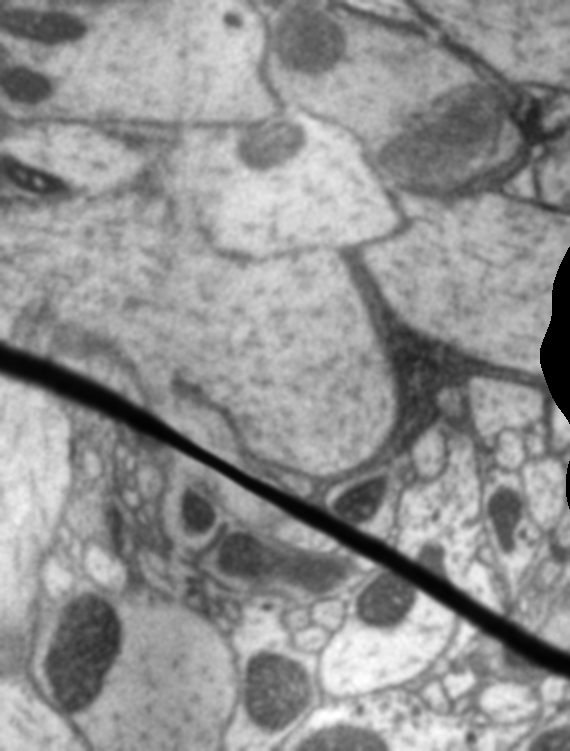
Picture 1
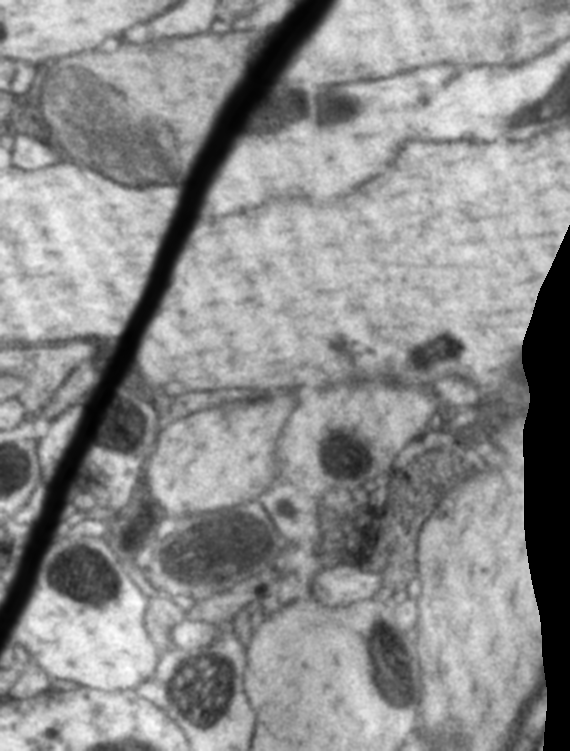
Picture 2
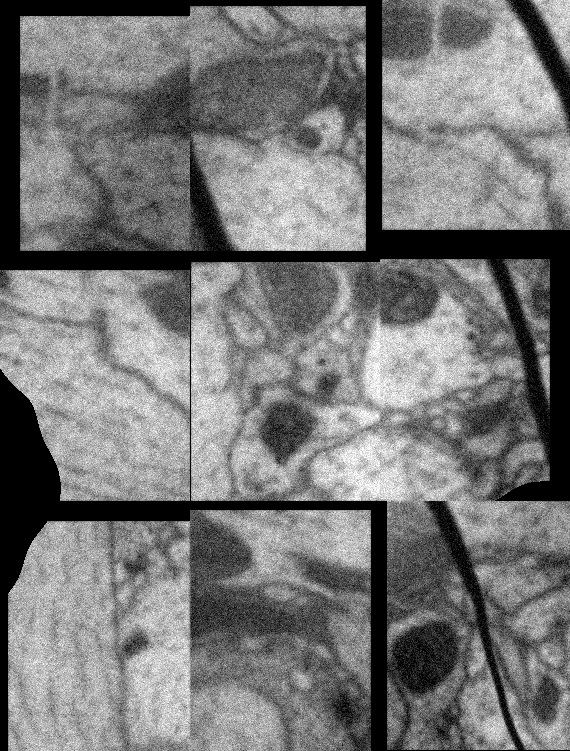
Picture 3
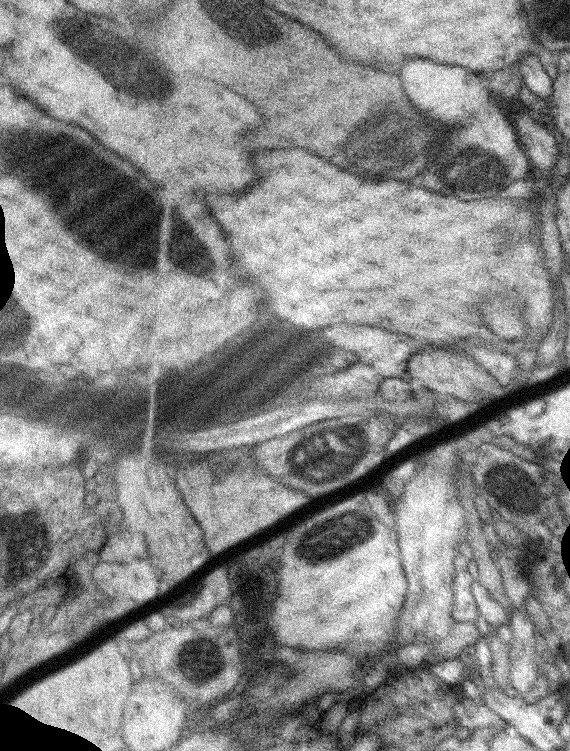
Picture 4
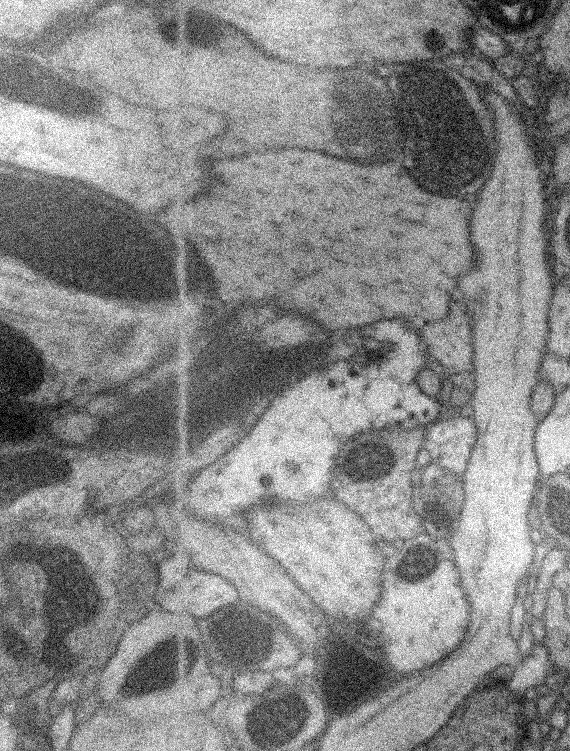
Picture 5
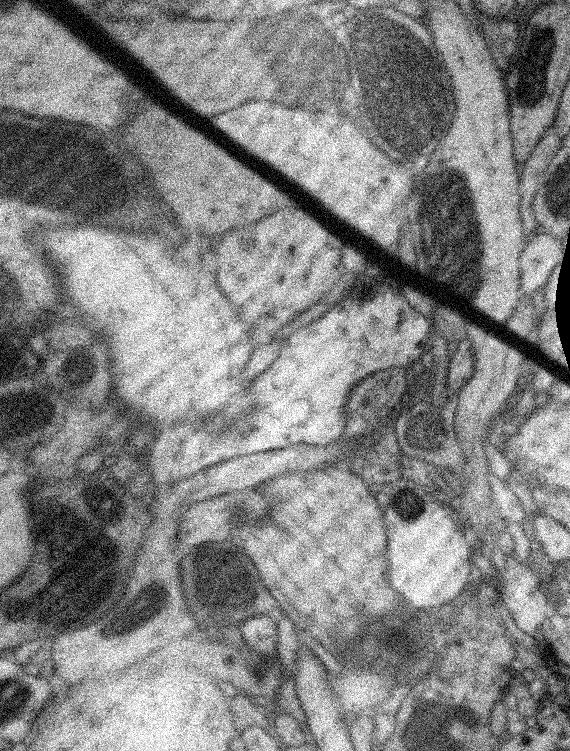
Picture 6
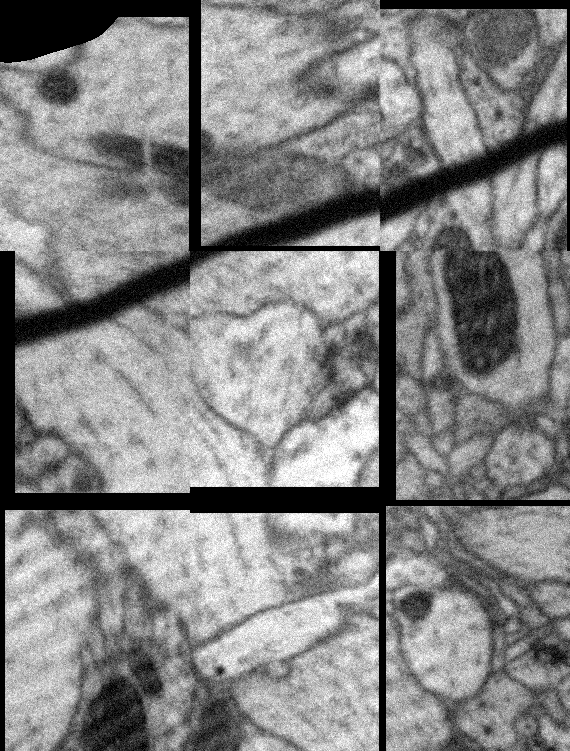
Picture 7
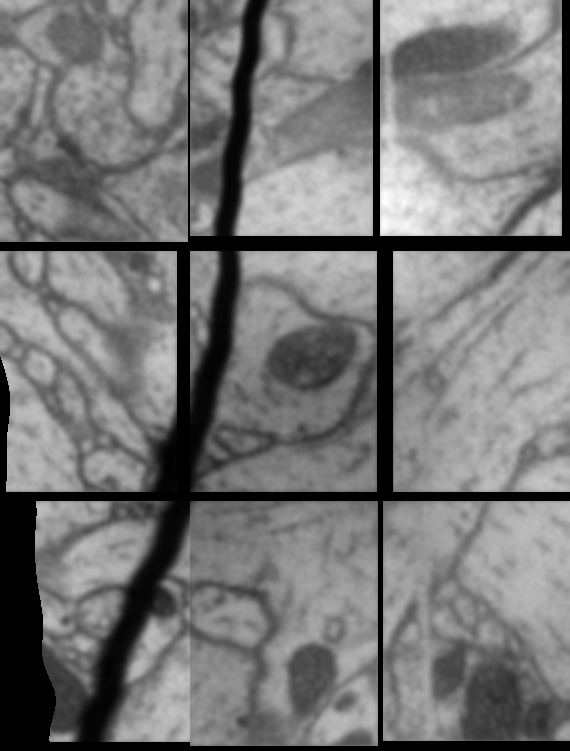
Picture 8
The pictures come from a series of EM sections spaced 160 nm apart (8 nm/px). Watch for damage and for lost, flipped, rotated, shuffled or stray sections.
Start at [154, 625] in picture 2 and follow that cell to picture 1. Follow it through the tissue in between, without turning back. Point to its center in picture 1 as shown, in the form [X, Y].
[329, 612]

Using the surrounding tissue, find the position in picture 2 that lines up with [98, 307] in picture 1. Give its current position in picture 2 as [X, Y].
[402, 265]

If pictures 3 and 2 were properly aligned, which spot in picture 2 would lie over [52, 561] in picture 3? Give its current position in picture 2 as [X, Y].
[490, 610]

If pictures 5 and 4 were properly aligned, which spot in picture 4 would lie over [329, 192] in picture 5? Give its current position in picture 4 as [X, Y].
[311, 186]

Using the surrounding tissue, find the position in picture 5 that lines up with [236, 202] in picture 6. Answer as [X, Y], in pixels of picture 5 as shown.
[225, 267]

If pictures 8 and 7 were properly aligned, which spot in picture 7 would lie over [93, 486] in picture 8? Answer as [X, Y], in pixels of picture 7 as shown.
[554, 455]

